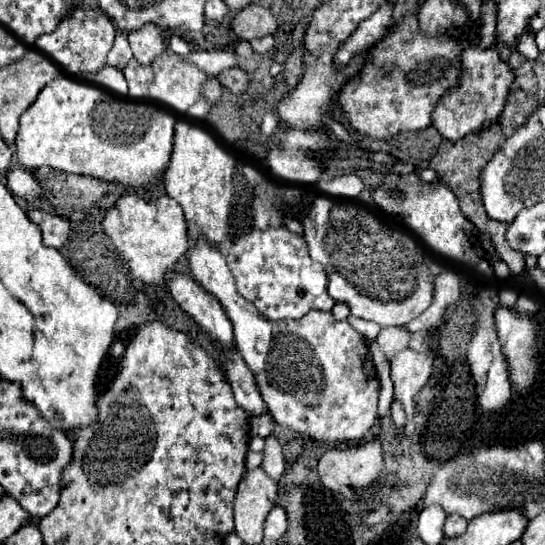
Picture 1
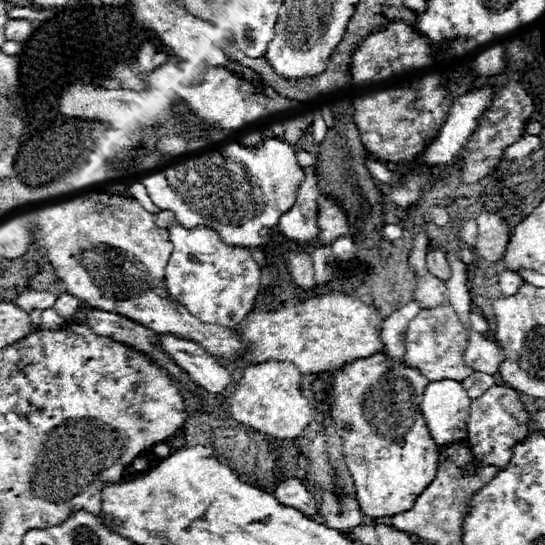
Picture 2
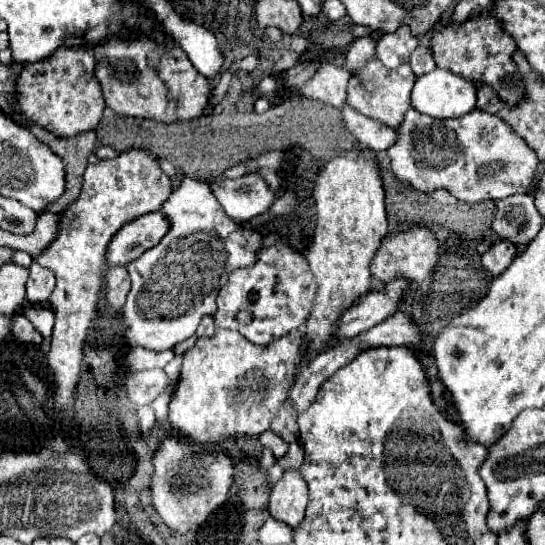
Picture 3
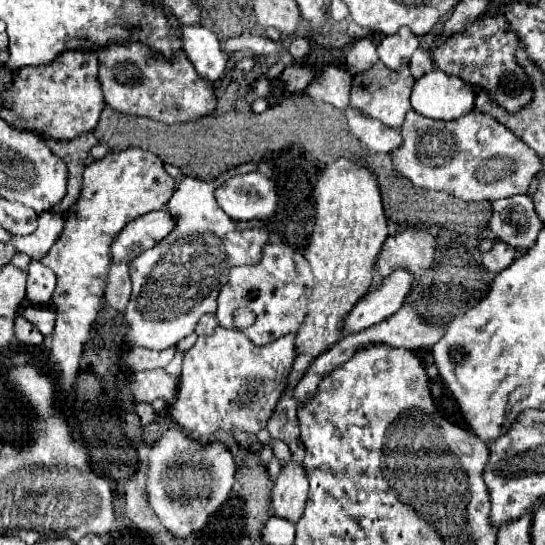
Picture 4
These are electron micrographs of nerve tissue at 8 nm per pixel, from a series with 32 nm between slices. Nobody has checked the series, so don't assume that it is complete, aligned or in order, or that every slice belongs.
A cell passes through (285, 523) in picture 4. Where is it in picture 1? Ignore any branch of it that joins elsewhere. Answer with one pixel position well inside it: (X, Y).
(276, 524)

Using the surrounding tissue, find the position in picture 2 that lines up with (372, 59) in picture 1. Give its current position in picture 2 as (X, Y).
(434, 120)

